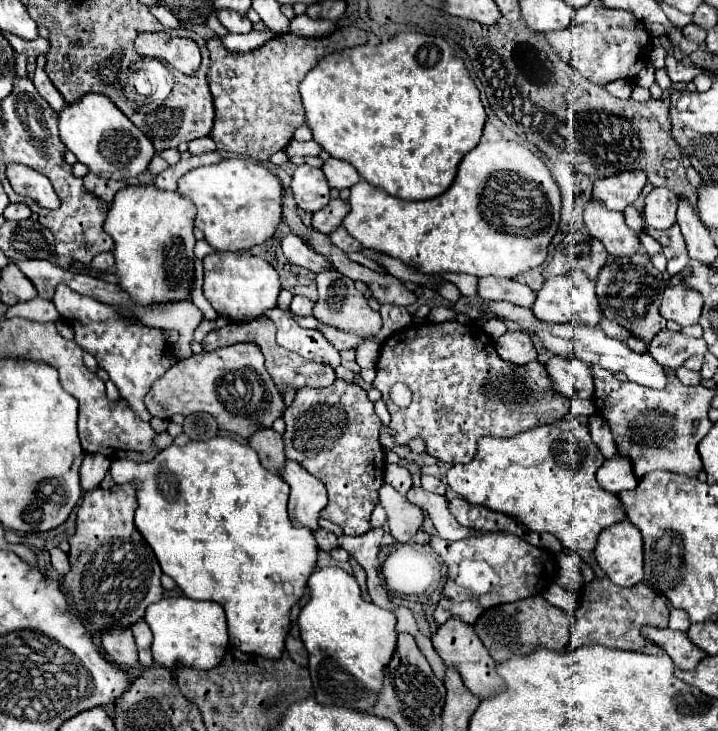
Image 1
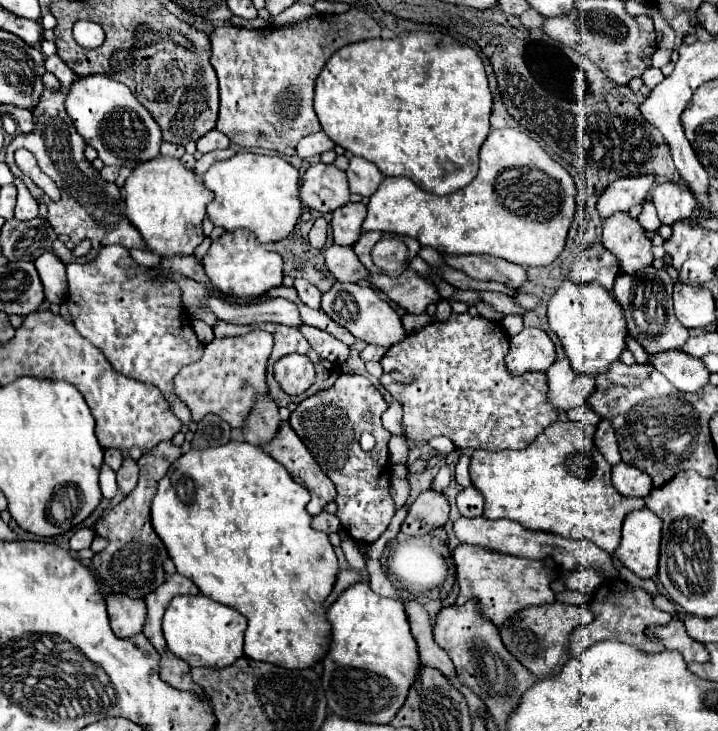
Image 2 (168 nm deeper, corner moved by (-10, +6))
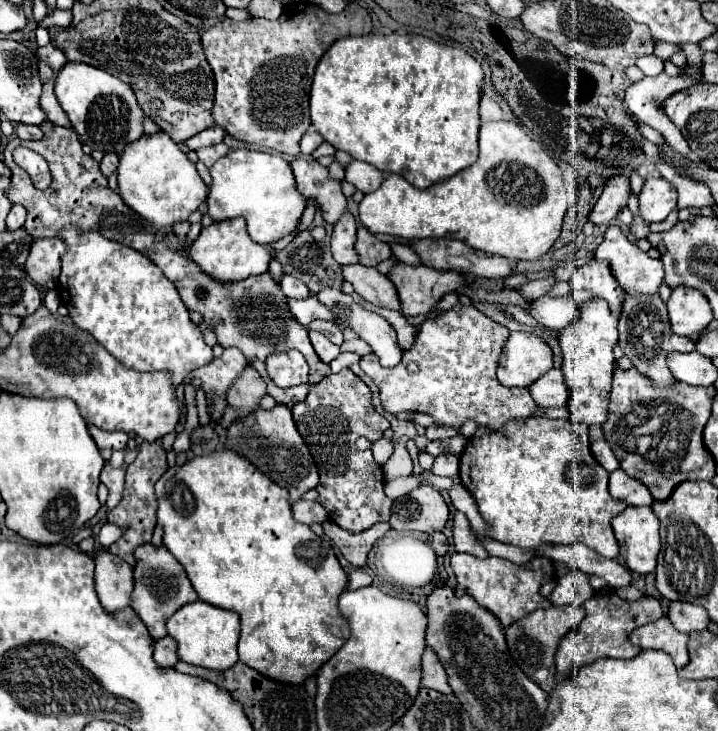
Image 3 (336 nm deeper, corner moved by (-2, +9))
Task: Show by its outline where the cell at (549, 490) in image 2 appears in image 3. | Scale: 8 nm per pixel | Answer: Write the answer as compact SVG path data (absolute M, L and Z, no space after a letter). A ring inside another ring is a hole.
M531 417L527 421L509 421L503 433L485 433L471 437L459 457L459 479L475 497L479 513L491 523L491 539L535 549L545 543L583 543L607 559L617 559L619 545L611 527L611 519L619 515L627 503L613 499L607 491L609 473L595 461L589 449L587 425L571 423L569 419Z

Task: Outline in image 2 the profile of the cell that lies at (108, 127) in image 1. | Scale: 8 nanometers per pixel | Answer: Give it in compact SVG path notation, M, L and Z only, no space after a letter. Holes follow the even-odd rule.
M109 76L77 78L67 92L65 108L77 132L99 152L99 158L105 162L105 166L135 168L137 164L159 154L159 124L155 124L155 118L143 110L143 106L139 106L139 100L125 84L119 84Z

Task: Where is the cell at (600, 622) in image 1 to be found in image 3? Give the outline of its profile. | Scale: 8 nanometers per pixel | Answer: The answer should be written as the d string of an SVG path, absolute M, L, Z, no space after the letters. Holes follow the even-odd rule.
M613 589L597 591L589 601L583 603L583 609L587 611L587 617L575 631L569 631L563 637L557 649L555 661L557 661L559 679L571 677L571 673L575 673L579 665L587 665L601 657L621 657L621 659L635 657L641 651L641 647L629 643L629 633L639 625L645 625L663 617L663 609L655 597L641 597L637 601L627 601L627 599L621 599Z

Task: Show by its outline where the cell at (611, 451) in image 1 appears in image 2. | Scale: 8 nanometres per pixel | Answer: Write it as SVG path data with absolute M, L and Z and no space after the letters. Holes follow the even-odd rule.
M603 420L599 426L597 426L597 432L595 432L595 446L599 448L599 452L605 456L605 460L615 466L621 462L621 456L619 456L619 448L617 448L617 438L615 438L615 432L611 428L611 424L607 420Z

